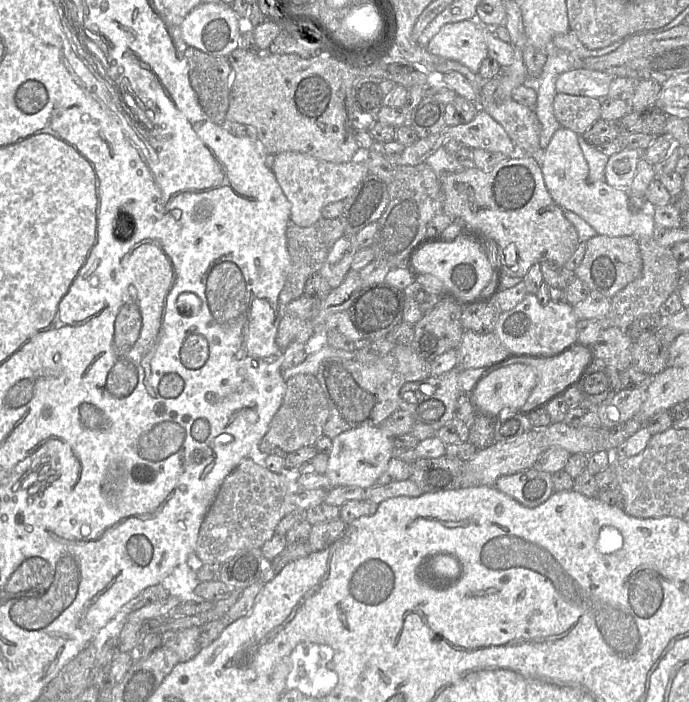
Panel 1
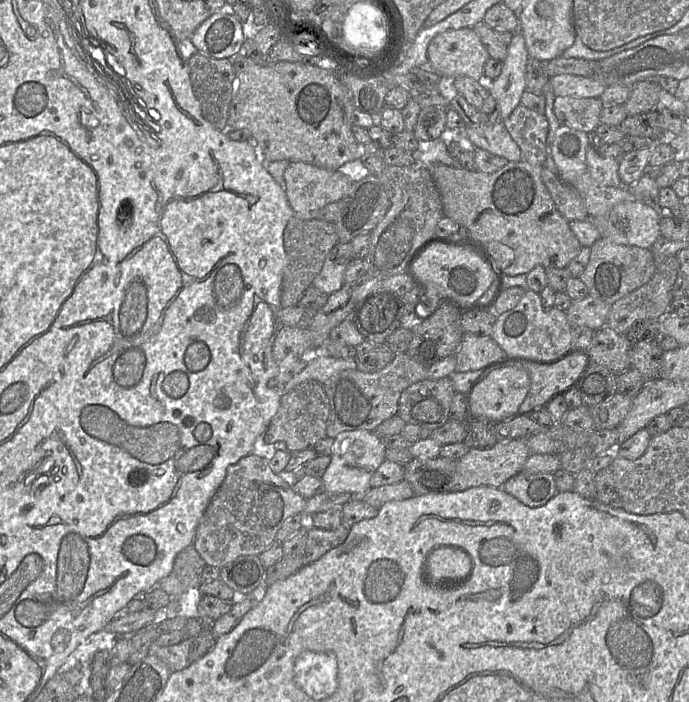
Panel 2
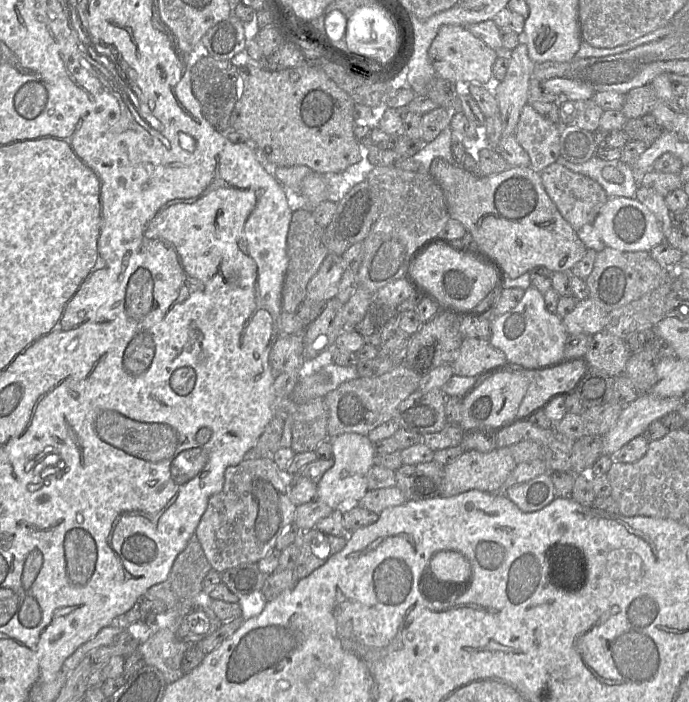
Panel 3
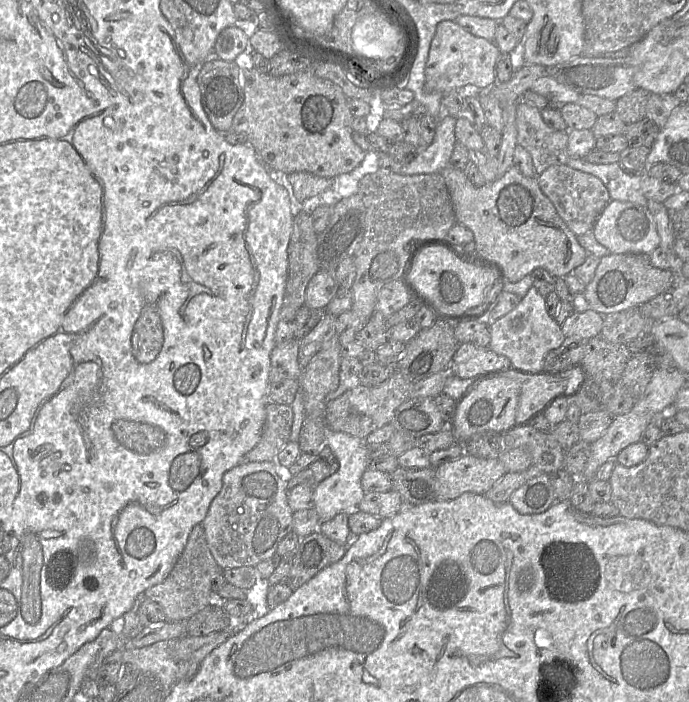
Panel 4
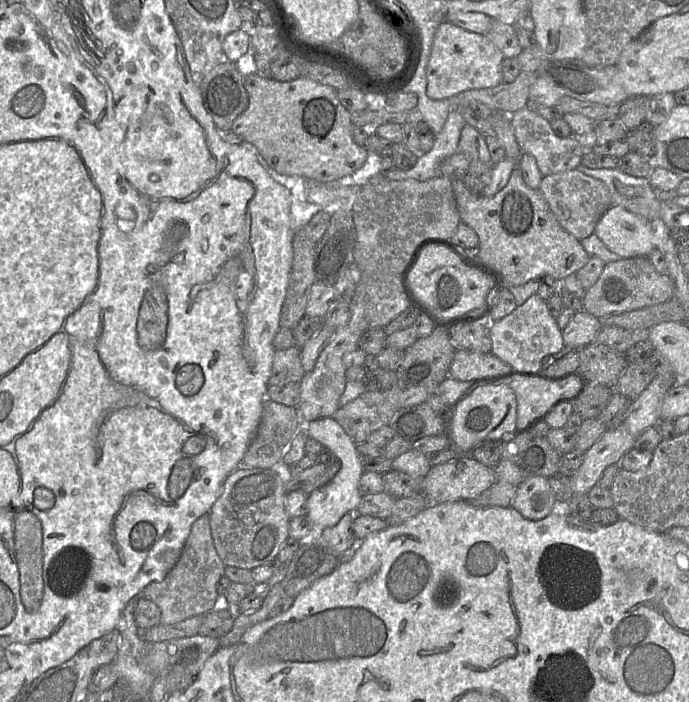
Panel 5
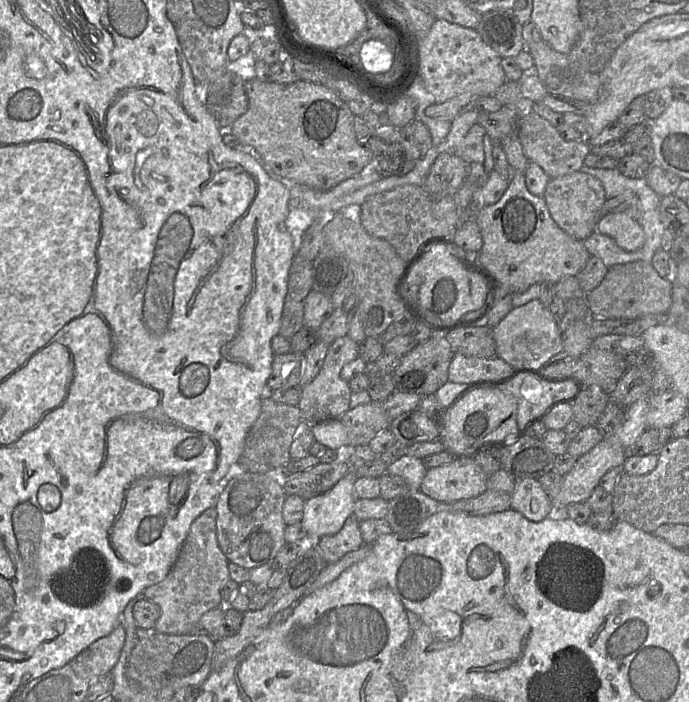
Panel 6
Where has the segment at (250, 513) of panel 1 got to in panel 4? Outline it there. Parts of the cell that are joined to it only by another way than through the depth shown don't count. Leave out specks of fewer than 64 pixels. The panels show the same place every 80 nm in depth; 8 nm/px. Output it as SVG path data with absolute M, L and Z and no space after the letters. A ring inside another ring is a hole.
M275 461L242 462L224 473L222 488L201 523L208 548L222 570L256 566L276 553L278 544L293 529L294 512L288 504L286 484L275 471Z

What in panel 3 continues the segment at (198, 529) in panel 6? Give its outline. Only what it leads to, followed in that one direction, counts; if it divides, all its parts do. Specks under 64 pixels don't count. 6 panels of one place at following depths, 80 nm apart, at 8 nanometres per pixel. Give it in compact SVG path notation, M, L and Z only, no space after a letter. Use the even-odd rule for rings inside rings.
M194 533L186 548L174 560L168 577L164 581L150 587L142 598L162 600L167 610L175 610L179 613L180 617L183 617L193 607L195 597L203 589L203 580L211 569L212 567Z

